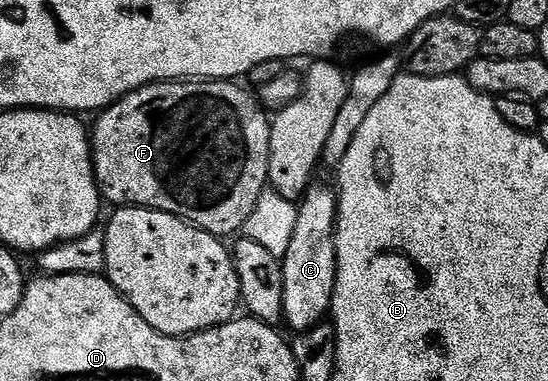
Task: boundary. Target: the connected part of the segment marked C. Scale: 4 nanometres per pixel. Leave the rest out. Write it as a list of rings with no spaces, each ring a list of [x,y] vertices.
[[[314,183],[299,202],[295,235],[291,235],[291,247],[287,247],[287,255],[280,258],[283,271],[283,309],[284,324],[290,325],[294,334],[300,335],[308,329],[314,329],[330,316],[333,308],[333,292],[337,282],[337,198],[336,188],[328,189],[325,185]]]

